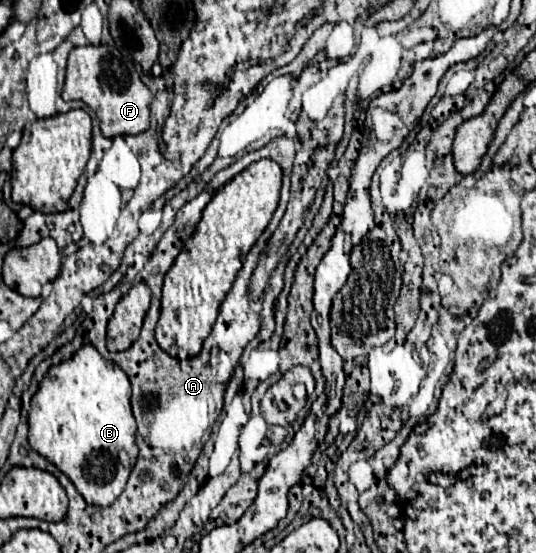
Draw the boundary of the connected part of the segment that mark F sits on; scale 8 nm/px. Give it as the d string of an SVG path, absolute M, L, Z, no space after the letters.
M100 44L100 46L74 48L68 56L68 72L62 98L86 102L96 112L100 130L108 138L140 134L150 126L152 94L142 84L134 62L124 58L122 52L114 46Z

